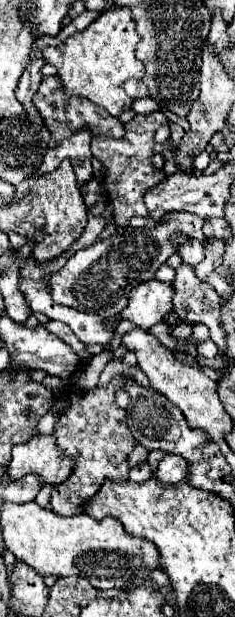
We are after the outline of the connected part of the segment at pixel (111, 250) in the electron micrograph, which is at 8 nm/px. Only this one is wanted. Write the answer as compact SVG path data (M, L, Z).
M169 211L153 229L117 229L115 235L95 241L85 249L79 249L67 259L67 263L59 271L51 275L49 285L53 299L83 313L99 313L101 317L119 315L123 307L127 307L131 289L135 289L143 281L153 279L157 269L177 251L173 243L175 235L181 235L183 239L205 239L201 231L203 220L205 219L195 217L192 213Z

